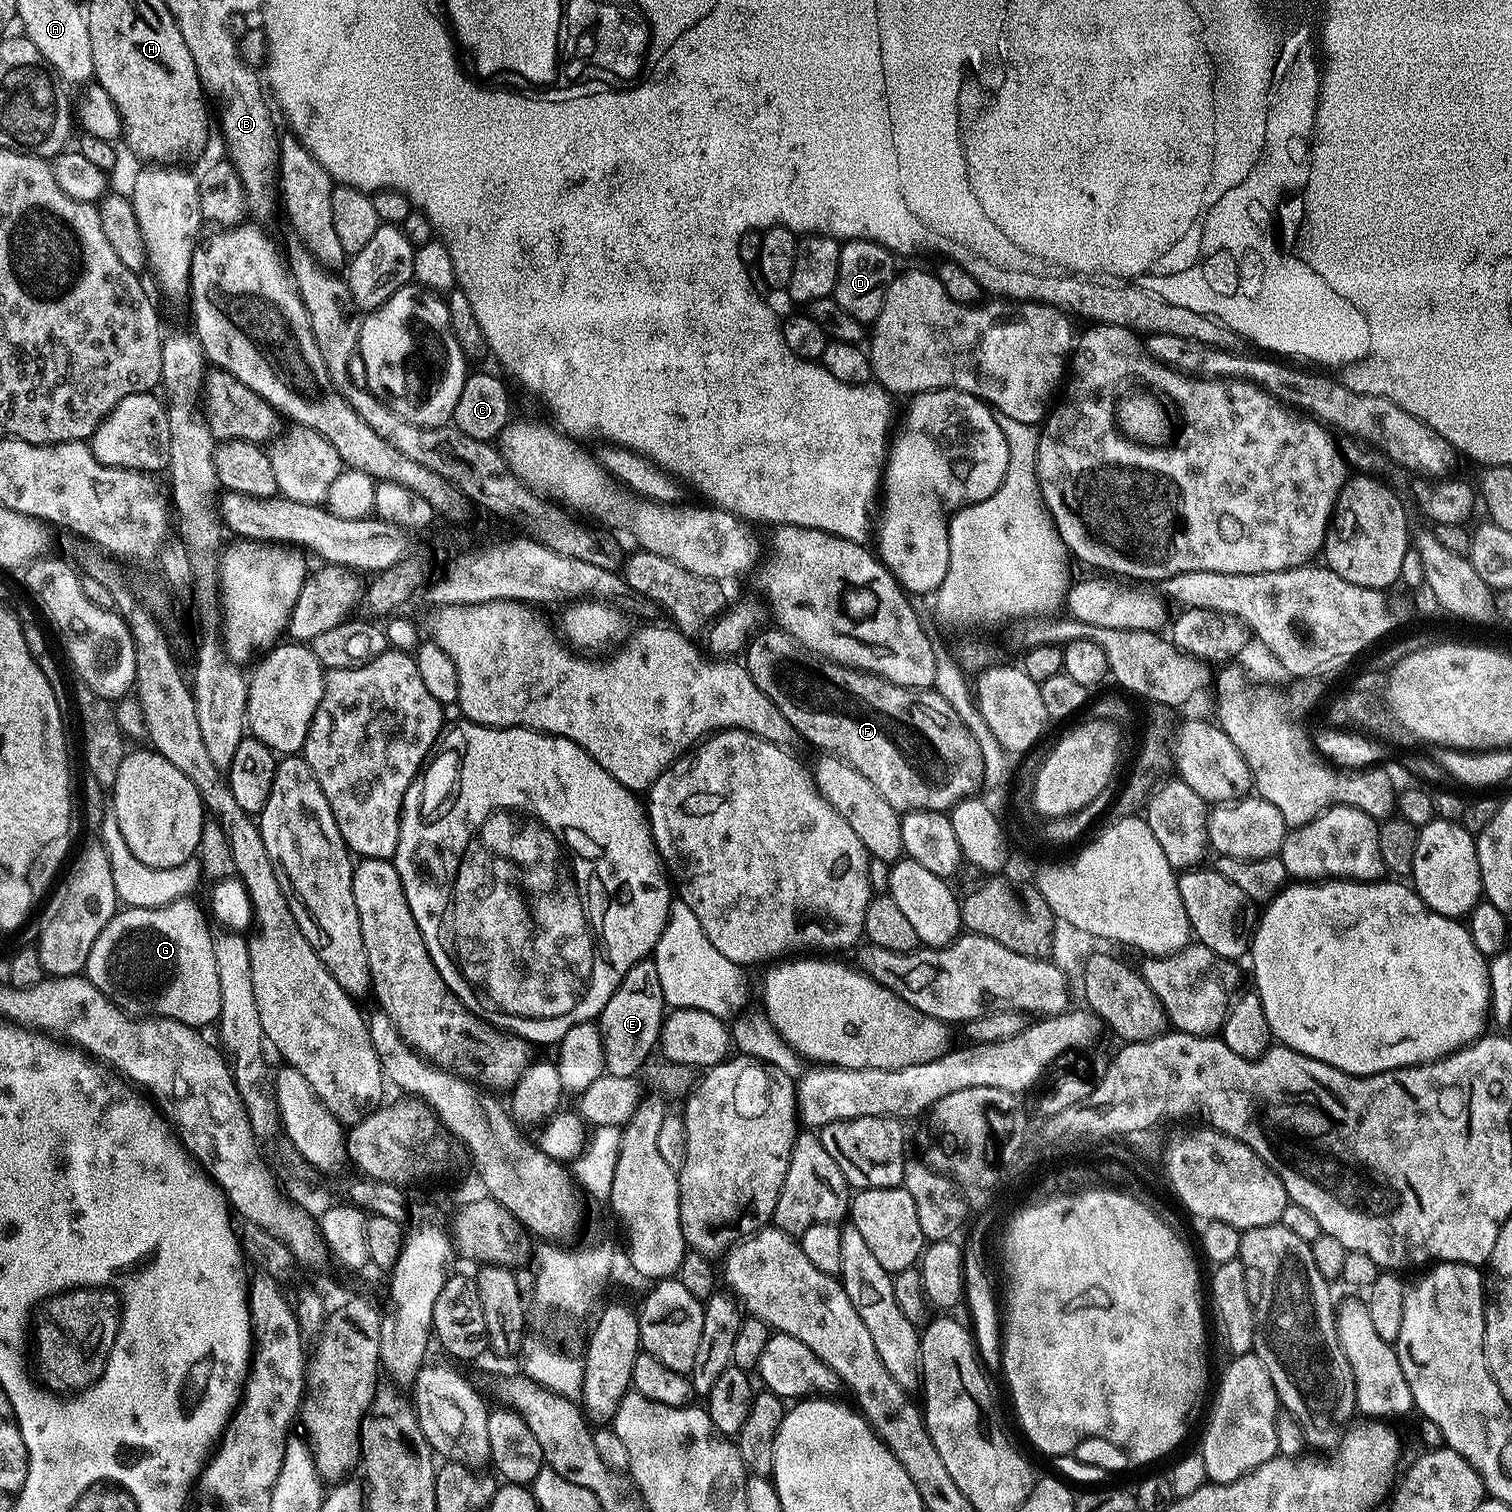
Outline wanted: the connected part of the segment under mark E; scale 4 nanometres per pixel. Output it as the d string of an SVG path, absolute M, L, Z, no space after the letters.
M652 958L639 960L626 978L622 978L618 990L614 990L598 1017L600 1046L604 1052L603 1071L609 1076L636 1076L648 1055L657 1051L665 1015L666 1003L655 962Z

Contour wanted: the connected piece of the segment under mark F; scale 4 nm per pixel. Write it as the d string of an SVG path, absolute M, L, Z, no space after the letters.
M779 630L771 631L764 632L757 638L756 652L749 654L746 667L750 678L754 678L754 686L758 686L758 690L762 690L762 694L766 694L766 698L770 698L770 702L774 702L778 710L782 710L782 714L792 723L792 727L803 739L805 736L814 747L821 748L821 753L831 754L837 760L849 764L854 770L858 770L858 774L862 774L862 778L870 778L870 782L874 782L874 790L878 790L878 794L882 794L882 798L886 798L886 802L890 802L890 806L894 806L901 814L905 812L947 813L961 800L975 797L979 793L976 791L984 784L982 751L970 730L963 724L962 719L958 718L954 708L948 705L936 691L903 688L897 684L891 684L888 680L883 680L881 676L874 676L871 672L859 672L856 668L845 668L842 664L833 664L831 660L823 658L814 659L813 653L798 644L790 634Z

